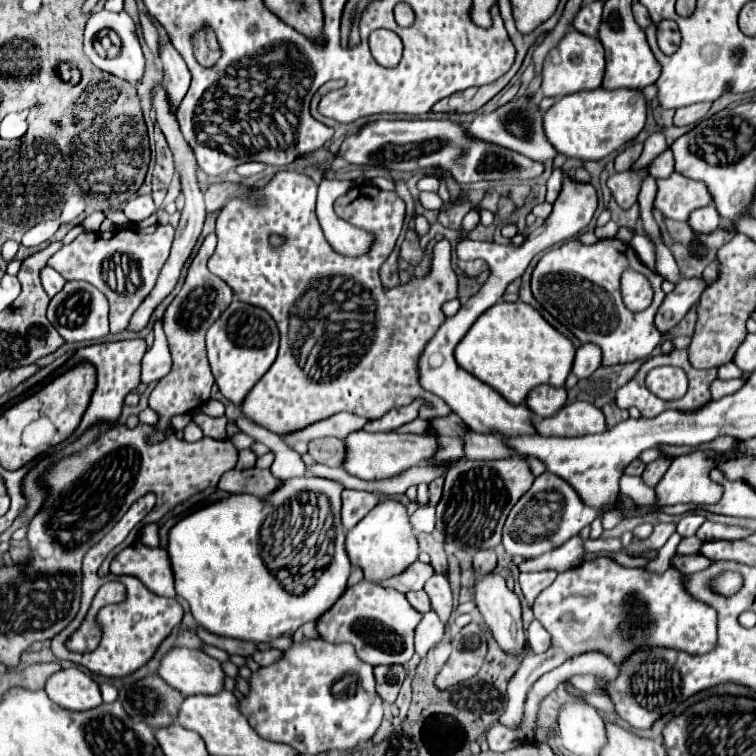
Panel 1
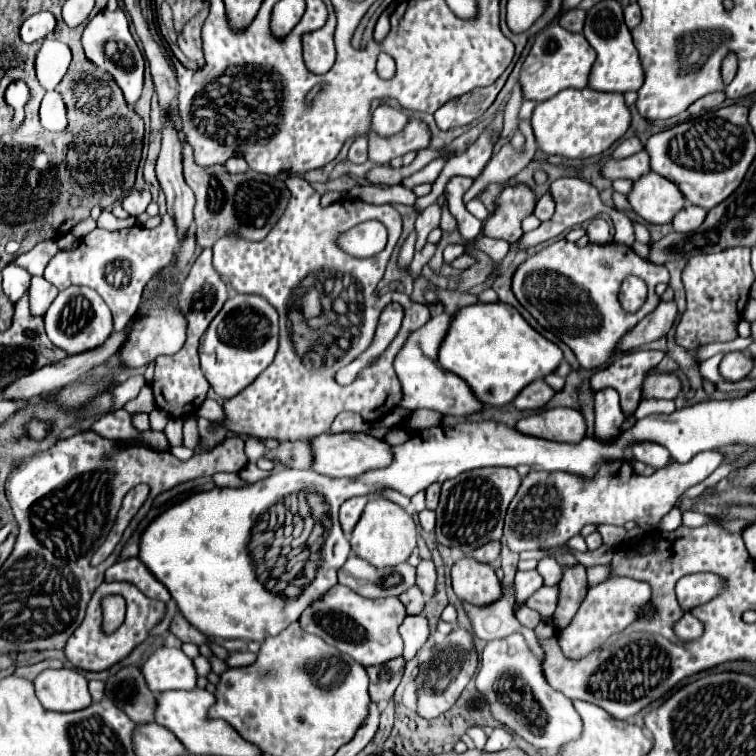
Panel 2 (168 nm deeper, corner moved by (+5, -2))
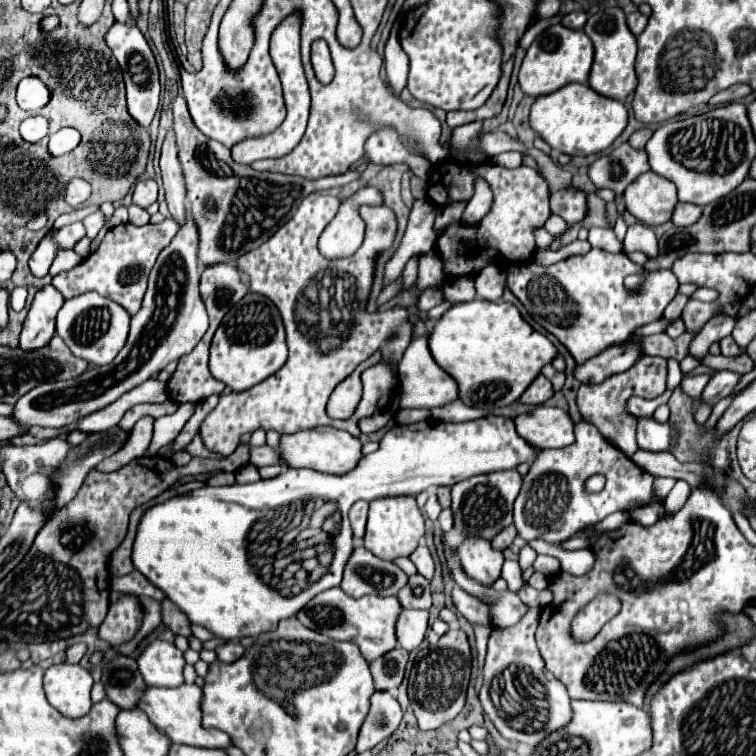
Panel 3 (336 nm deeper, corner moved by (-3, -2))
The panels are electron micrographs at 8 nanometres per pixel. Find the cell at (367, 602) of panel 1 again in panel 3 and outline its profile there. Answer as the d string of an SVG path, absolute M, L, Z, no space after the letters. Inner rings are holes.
M339 587L327 589L319 595L315 595L309 605L305 605L295 617L307 627L317 633L323 633L335 641L351 641L359 645L361 655L367 661L373 661L387 651L391 651L397 643L395 637L395 621L401 613L401 605L397 597L379 597L379 595L367 595L353 599L347 593L343 593Z

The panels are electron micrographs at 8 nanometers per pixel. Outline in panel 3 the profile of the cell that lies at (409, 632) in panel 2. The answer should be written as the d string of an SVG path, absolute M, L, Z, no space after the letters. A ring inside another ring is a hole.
M403 609L399 613L395 623L395 635L397 635L397 643L403 649L413 651L415 647L421 645L427 631L427 615L429 615L427 611L419 611L419 609Z

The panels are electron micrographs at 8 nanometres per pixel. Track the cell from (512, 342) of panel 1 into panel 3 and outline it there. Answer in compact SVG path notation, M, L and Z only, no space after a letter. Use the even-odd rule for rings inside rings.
M483 299L455 303L429 333L429 351L457 381L459 399L477 409L499 409L517 401L541 367L557 355L553 343L523 321L515 305Z

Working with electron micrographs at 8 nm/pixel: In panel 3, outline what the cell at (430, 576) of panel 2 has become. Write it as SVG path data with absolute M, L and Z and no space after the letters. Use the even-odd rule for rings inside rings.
M421 543L411 555L409 555L409 559L413 561L413 565L417 567L417 571L419 571L419 575L423 575L425 579L431 579L433 577L433 571L435 571L435 563L433 563L433 557L431 557L431 553L429 553L429 549Z

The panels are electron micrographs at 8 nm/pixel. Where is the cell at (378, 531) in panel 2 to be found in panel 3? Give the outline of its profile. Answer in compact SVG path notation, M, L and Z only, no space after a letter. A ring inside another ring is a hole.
M411 495L381 497L381 499L373 499L369 503L365 547L373 555L377 555L385 561L393 561L397 557L409 557L423 535L425 535L425 519L417 507L415 497L411 497Z

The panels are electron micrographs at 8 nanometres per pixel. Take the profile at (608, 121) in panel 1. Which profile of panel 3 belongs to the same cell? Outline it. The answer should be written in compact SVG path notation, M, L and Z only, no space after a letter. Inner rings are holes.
M569 83L551 95L541 95L531 105L531 129L551 145L551 149L567 155L591 155L607 149L627 125L627 109L621 101L595 93L589 85Z

